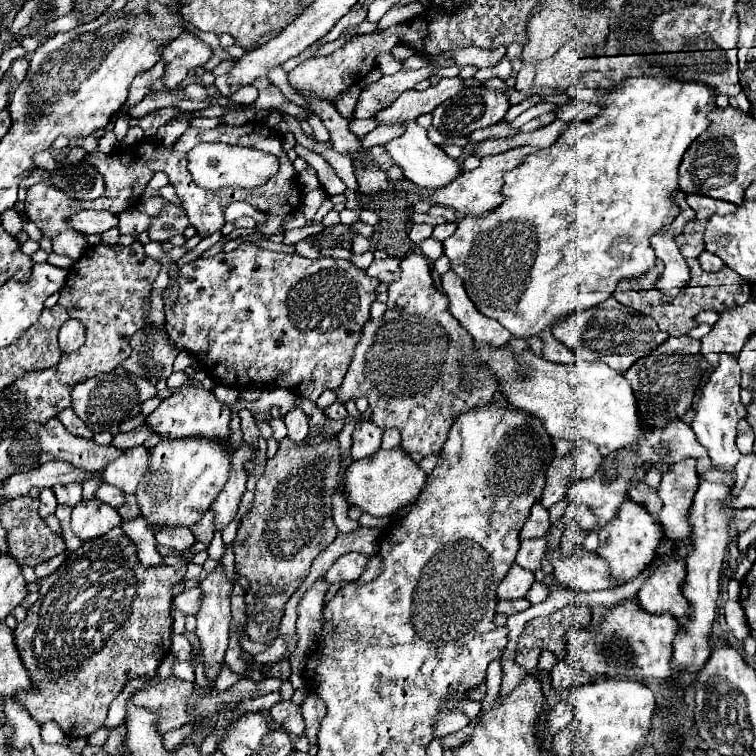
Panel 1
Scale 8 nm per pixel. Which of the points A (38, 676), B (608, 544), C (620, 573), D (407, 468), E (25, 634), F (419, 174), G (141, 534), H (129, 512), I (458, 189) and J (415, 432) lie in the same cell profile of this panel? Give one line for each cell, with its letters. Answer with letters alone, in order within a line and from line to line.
A E
B C
D
F
G
H
I
J

